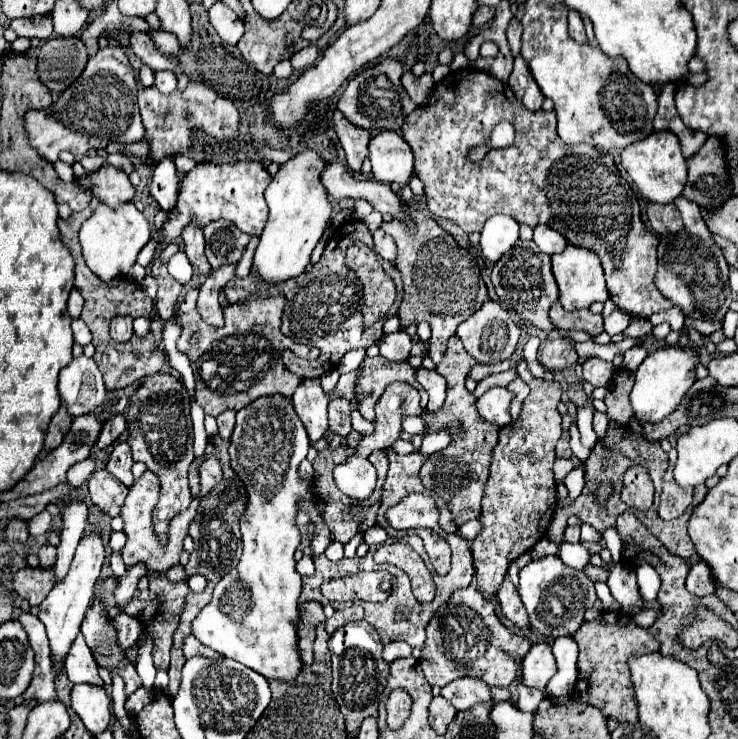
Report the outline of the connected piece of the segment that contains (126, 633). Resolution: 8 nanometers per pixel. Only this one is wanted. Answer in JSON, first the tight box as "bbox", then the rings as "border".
{"bbox":[112,611,142,651],"border":[[[122,611],[118,617],[112,619],[112,625],[114,625],[114,629],[118,631],[118,645],[122,647],[122,651],[130,649],[130,647],[136,643],[140,631],[142,631],[140,621],[128,617],[124,611]]]}

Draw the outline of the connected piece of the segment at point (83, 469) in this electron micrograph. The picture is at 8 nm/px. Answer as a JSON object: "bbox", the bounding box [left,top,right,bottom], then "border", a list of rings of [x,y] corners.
{"bbox":[68,457,96,489],"border":[[[88,457],[88,461],[76,463],[76,465],[72,467],[72,471],[68,471],[68,485],[70,485],[72,489],[78,489],[84,481],[90,479],[94,467],[96,467],[96,463],[94,463],[92,457]]]}

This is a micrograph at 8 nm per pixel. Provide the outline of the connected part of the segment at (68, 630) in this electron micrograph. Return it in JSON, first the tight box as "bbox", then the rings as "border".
{"bbox":[38,533,104,677],"border":[[[98,533],[84,535],[76,549],[76,555],[74,555],[68,575],[60,583],[56,583],[54,589],[46,595],[46,599],[38,605],[38,609],[40,609],[38,619],[44,623],[48,639],[50,639],[50,655],[52,655],[56,677],[62,673],[62,665],[70,651],[70,645],[76,639],[76,635],[80,633],[80,623],[82,623],[86,609],[90,607],[90,601],[94,597],[94,585],[100,577],[102,563],[104,563],[104,547],[102,547],[100,535]]]}

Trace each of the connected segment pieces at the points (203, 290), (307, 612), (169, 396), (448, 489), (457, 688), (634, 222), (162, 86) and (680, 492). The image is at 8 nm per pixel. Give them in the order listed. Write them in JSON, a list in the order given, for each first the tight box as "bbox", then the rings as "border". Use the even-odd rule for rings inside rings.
[{"bbox":[198,265,234,327],"border":[[[234,265],[230,267],[220,267],[214,269],[212,275],[204,281],[200,287],[198,295],[198,313],[208,325],[222,327],[224,325],[224,315],[222,315],[222,305],[220,305],[220,289],[234,277]]]},{"bbox":[298,601,326,665],"border":[[[308,601],[298,605],[300,611],[300,625],[298,625],[298,633],[300,633],[300,659],[304,659],[306,665],[312,663],[312,643],[314,643],[314,629],[320,621],[326,621],[322,605],[316,601]]]},{"bbox":[128,375,194,539],"border":[[[172,375],[146,377],[142,387],[134,393],[128,411],[128,445],[134,461],[144,461],[146,467],[160,477],[160,499],[154,509],[152,521],[160,539],[168,535],[168,523],[190,505],[188,467],[194,459],[192,453],[192,421],[190,421],[190,397],[184,385]]]},{"bbox":[420,335,500,527],"border":[[[452,335],[452,339],[448,339],[448,349],[436,367],[436,371],[446,379],[446,401],[442,409],[436,411],[434,415],[422,413],[422,419],[430,423],[428,431],[436,431],[438,427],[444,425],[452,431],[454,437],[448,449],[430,455],[430,459],[420,469],[420,479],[424,487],[432,487],[432,491],[438,493],[440,497],[448,497],[452,519],[458,527],[470,519],[480,517],[480,501],[484,497],[488,467],[500,431],[500,427],[492,427],[492,423],[484,423],[484,419],[480,419],[474,405],[476,399],[464,387],[466,375],[472,369],[472,365],[476,365],[476,361],[472,359],[472,355],[468,355],[468,351],[464,351],[460,337]]]},{"bbox":[442,679,490,711],"border":[[[456,679],[452,683],[448,683],[442,689],[442,697],[448,699],[456,711],[464,711],[480,701],[488,701],[490,699],[490,687],[486,683],[480,683],[480,679]]]},{"bbox":[402,69,672,319],"border":[[[462,69],[450,73],[442,83],[438,83],[426,105],[418,107],[404,121],[402,137],[412,145],[414,153],[414,173],[424,181],[424,193],[428,199],[430,213],[454,221],[466,233],[482,231],[488,217],[496,213],[512,215],[518,223],[536,227],[548,225],[562,233],[572,245],[594,251],[604,267],[606,285],[614,305],[632,315],[648,319],[652,313],[672,307],[670,299],[664,299],[654,285],[656,273],[656,247],[658,239],[644,227],[640,219],[640,205],[630,187],[630,183],[620,175],[614,159],[600,153],[592,145],[566,145],[556,133],[556,113],[554,111],[528,111],[512,89],[494,79],[490,73],[476,69]],[[498,121],[510,121],[516,129],[516,139],[510,147],[490,149],[480,163],[470,163],[466,151],[478,143],[490,139],[490,131]]]},{"bbox":[156,71,176,93],"border":[[[156,71],[156,83],[160,93],[172,93],[176,89],[176,75],[172,71]]]},{"bbox":[658,471,692,521],"border":[[[666,471],[666,481],[664,481],[664,491],[660,495],[658,515],[666,521],[678,519],[690,503],[692,503],[692,489],[690,487],[680,487],[674,481],[672,471]]]}]

